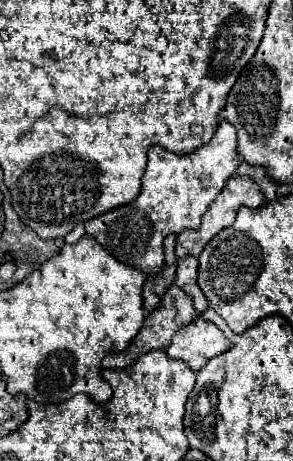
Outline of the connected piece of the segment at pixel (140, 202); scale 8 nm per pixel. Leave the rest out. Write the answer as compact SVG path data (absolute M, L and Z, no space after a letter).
M226 121L220 123L210 143L192 155L176 155L154 145L148 151L140 195L128 205L86 221L86 235L94 237L120 263L136 267L146 275L156 275L164 265L164 237L170 233L178 235L184 229L198 229L200 217L224 189L226 181L236 173L240 161L236 151L236 131Z

